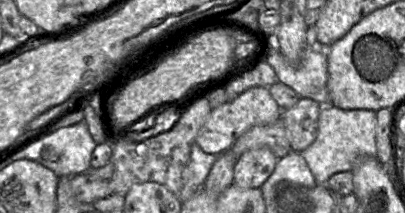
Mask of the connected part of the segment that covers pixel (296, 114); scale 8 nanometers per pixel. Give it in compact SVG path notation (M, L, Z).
M301 98L293 107L281 111L281 119L293 151L301 153L314 142L321 109L322 105L318 102Z

